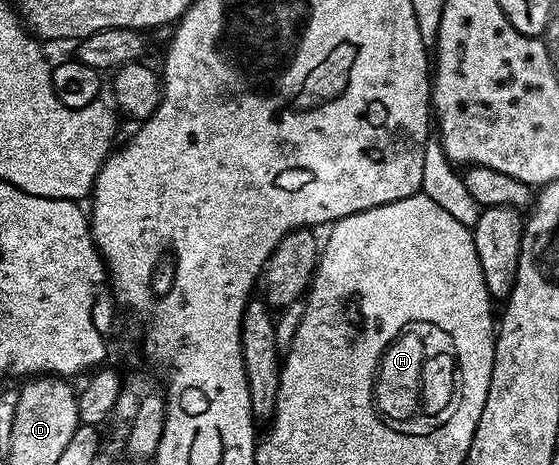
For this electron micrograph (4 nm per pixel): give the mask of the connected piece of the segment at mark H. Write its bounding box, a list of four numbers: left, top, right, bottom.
[369,317,461,439]

